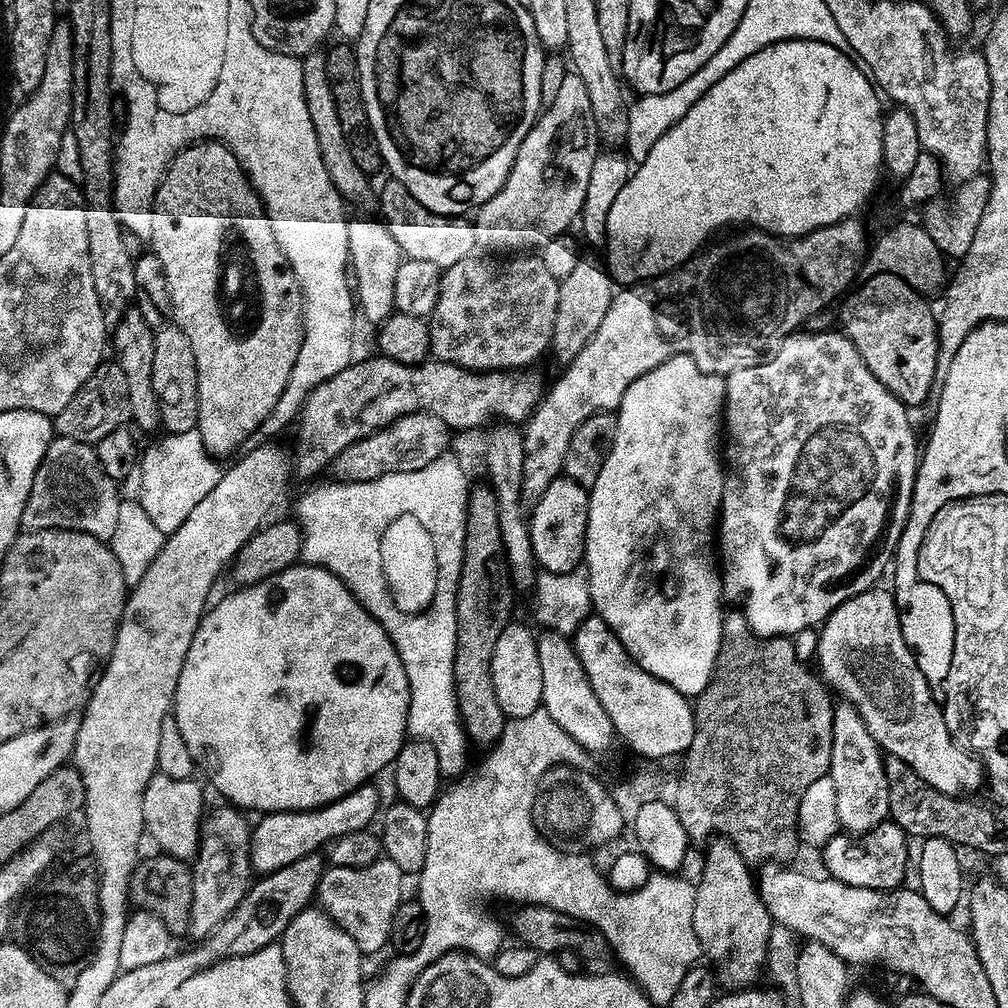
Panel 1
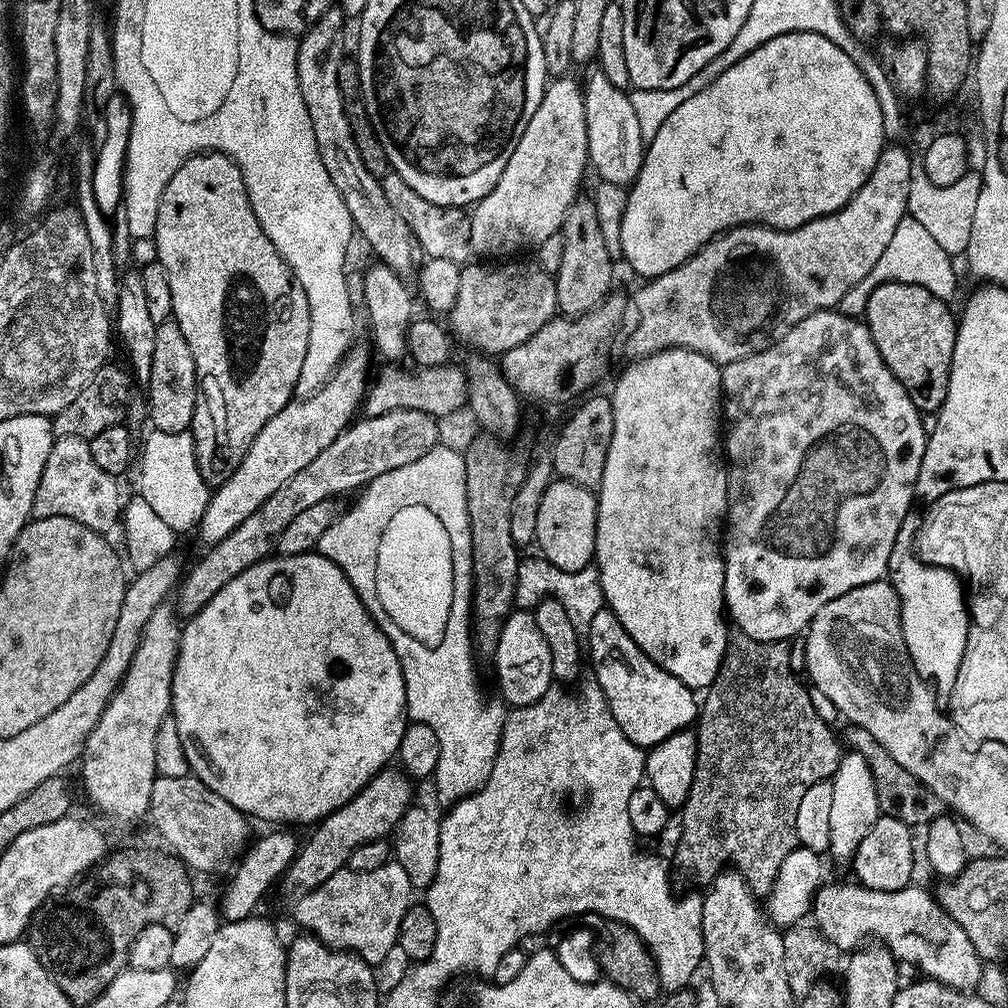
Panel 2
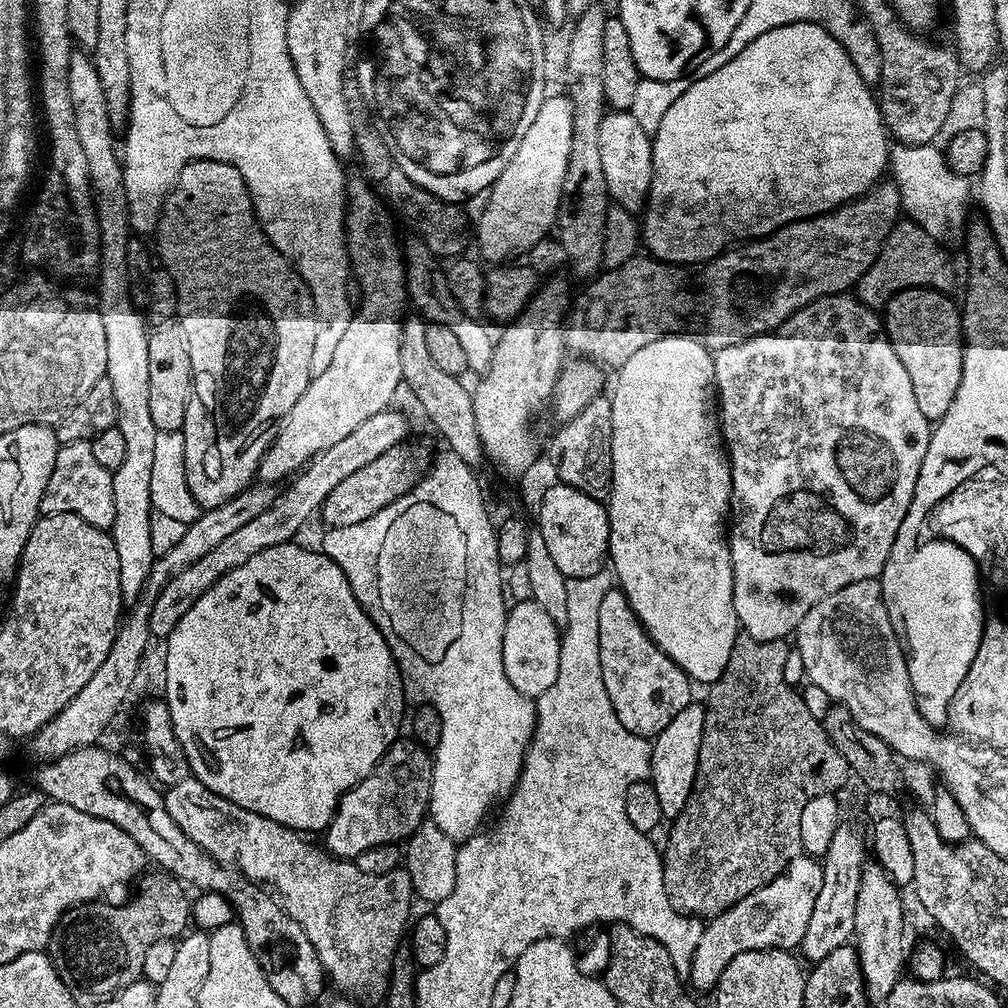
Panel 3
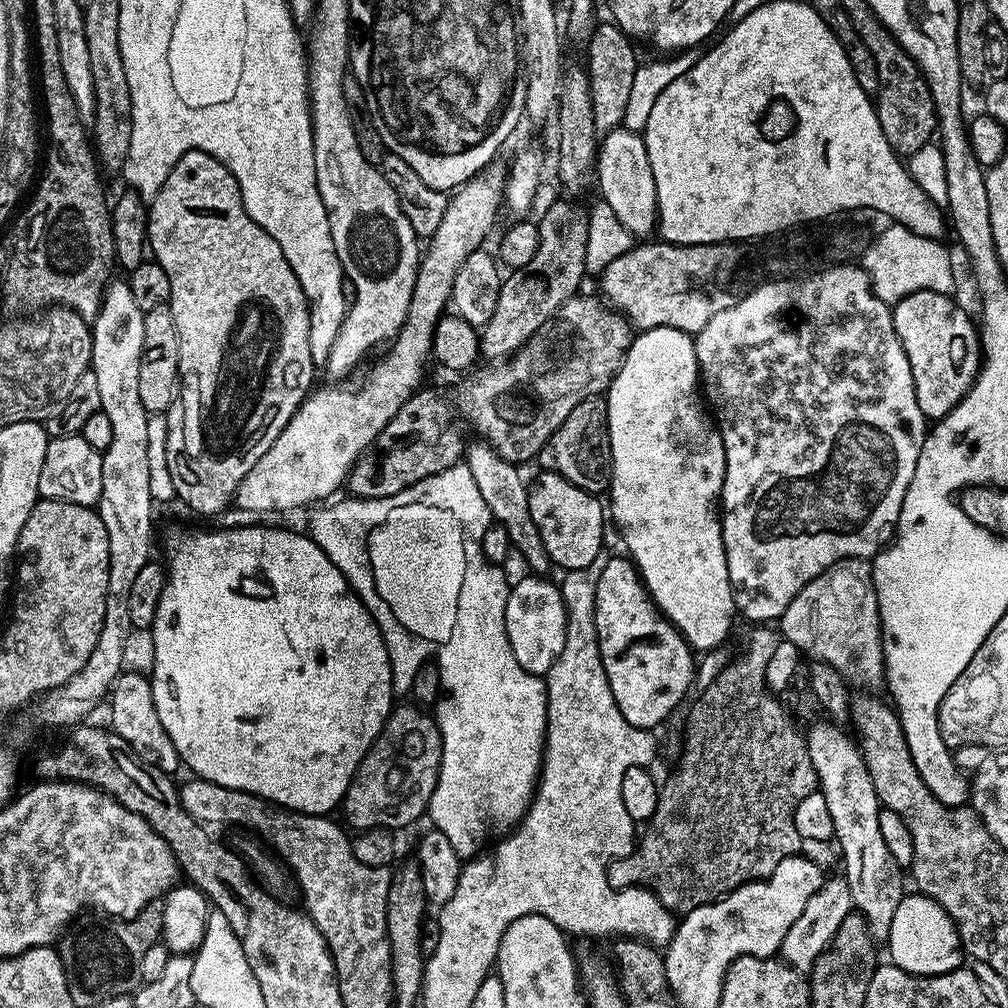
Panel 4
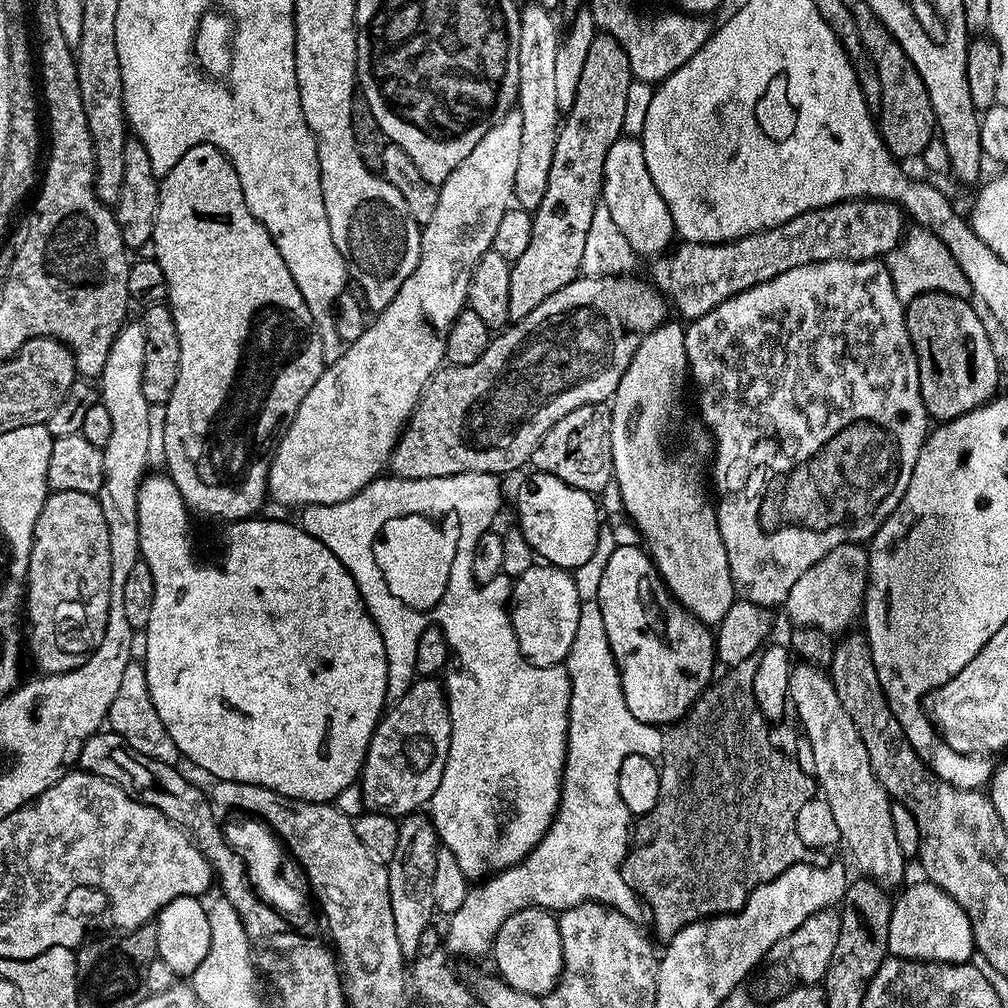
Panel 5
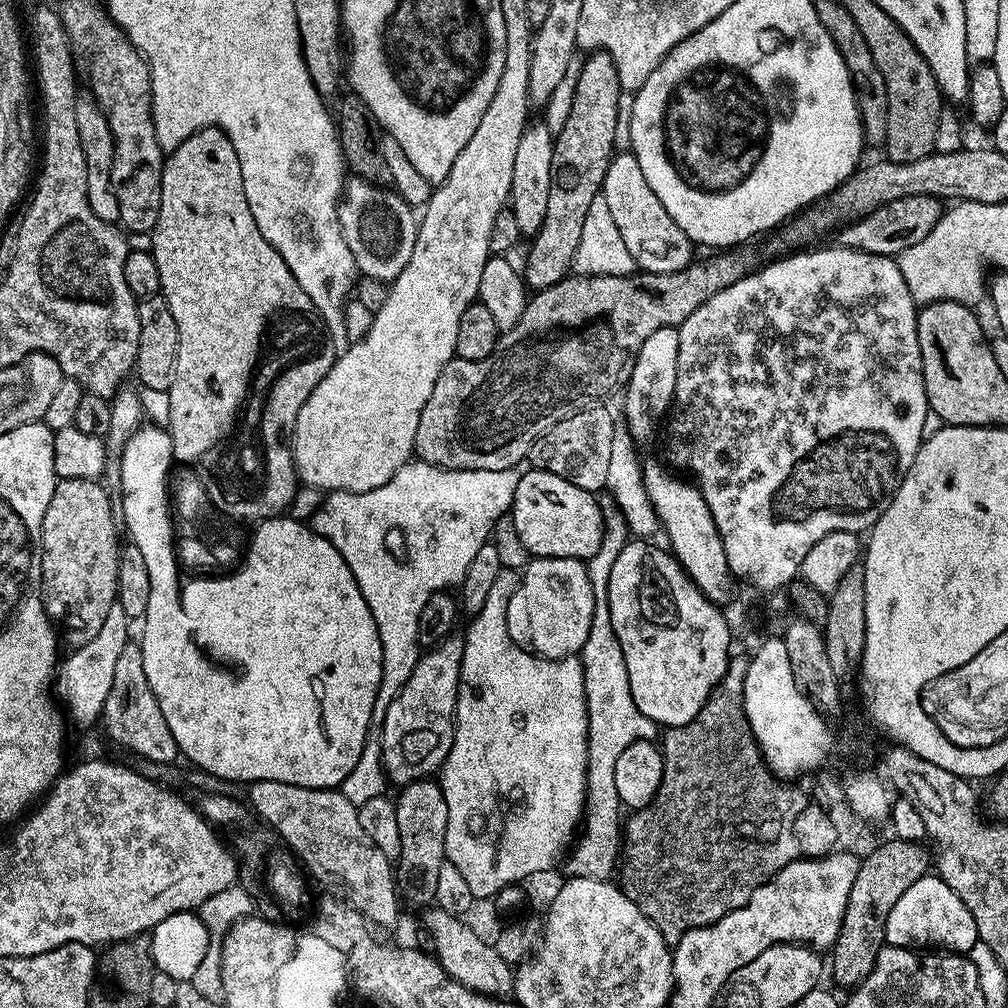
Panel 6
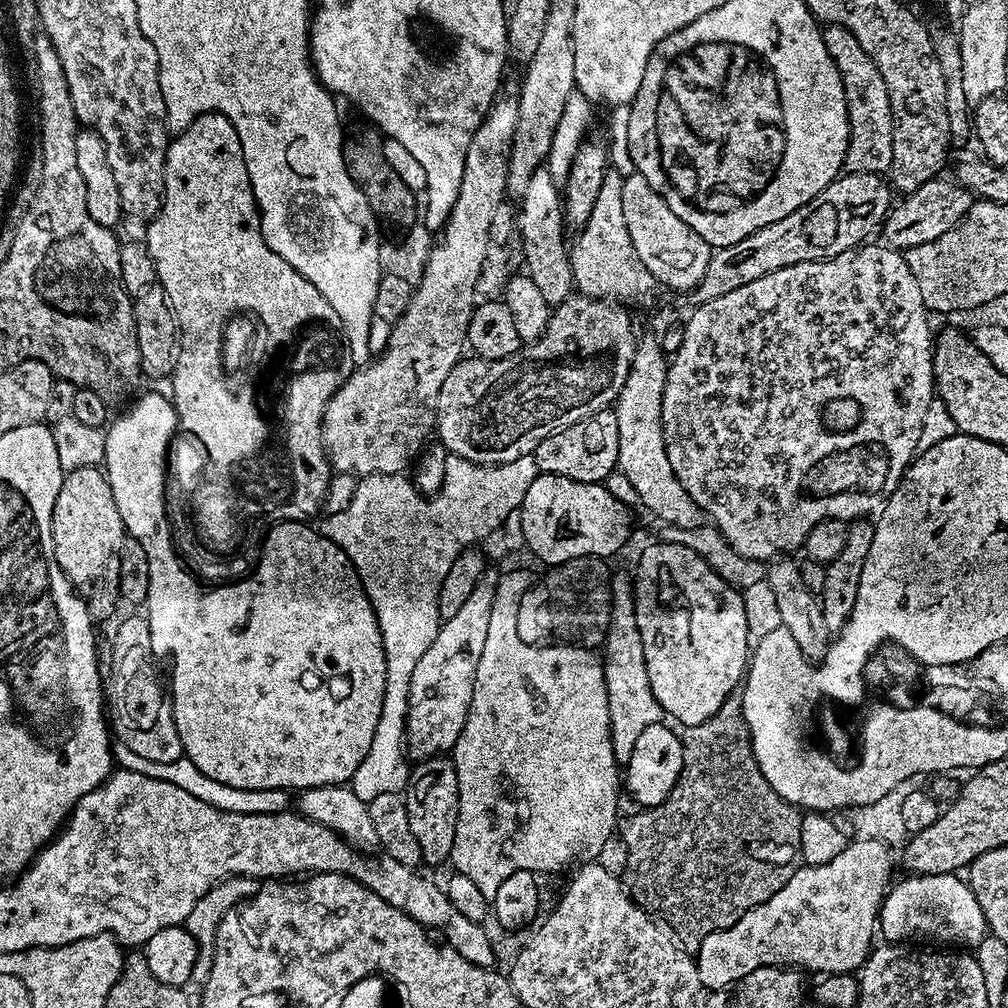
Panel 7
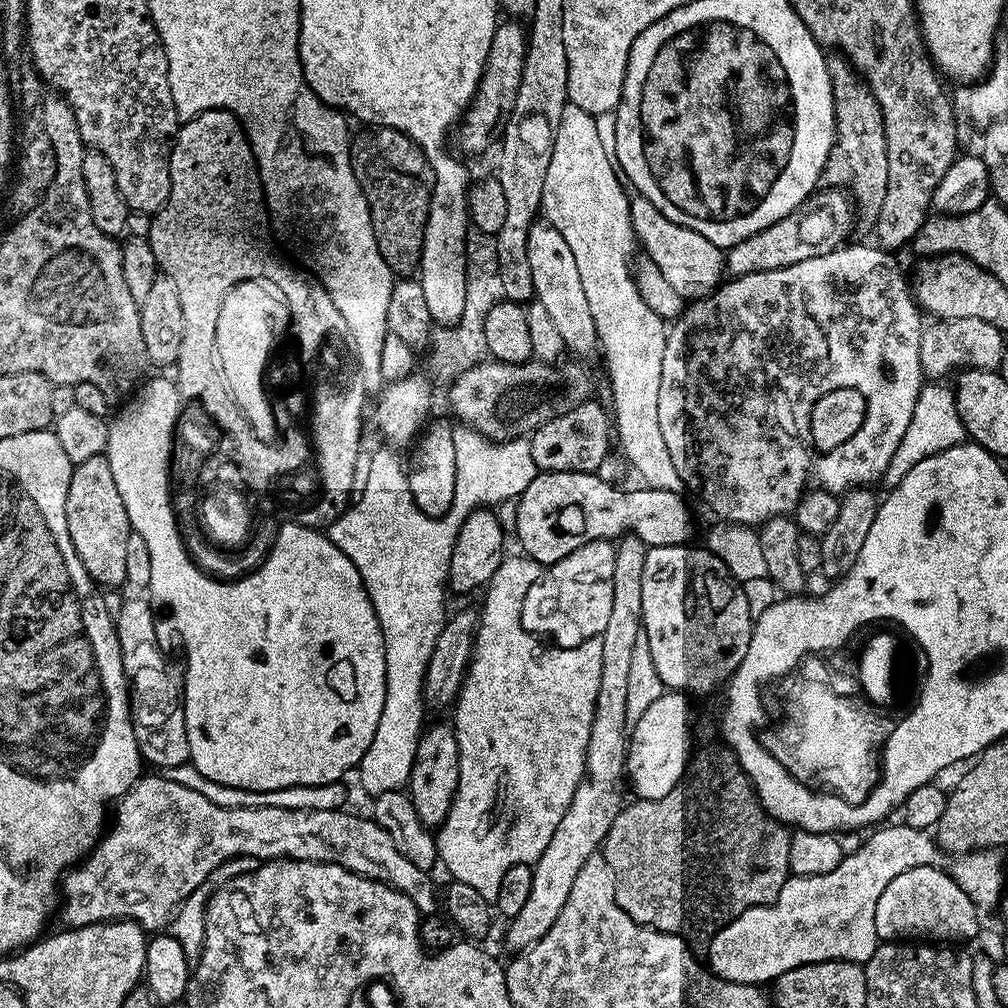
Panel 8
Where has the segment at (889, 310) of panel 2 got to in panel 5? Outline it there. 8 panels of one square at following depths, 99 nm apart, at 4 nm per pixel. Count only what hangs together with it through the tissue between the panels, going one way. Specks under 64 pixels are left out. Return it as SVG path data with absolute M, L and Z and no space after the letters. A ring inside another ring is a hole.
M924 292L906 305L904 321L918 358L922 402L933 421L953 420L997 395L1000 364L984 320L962 296Z

